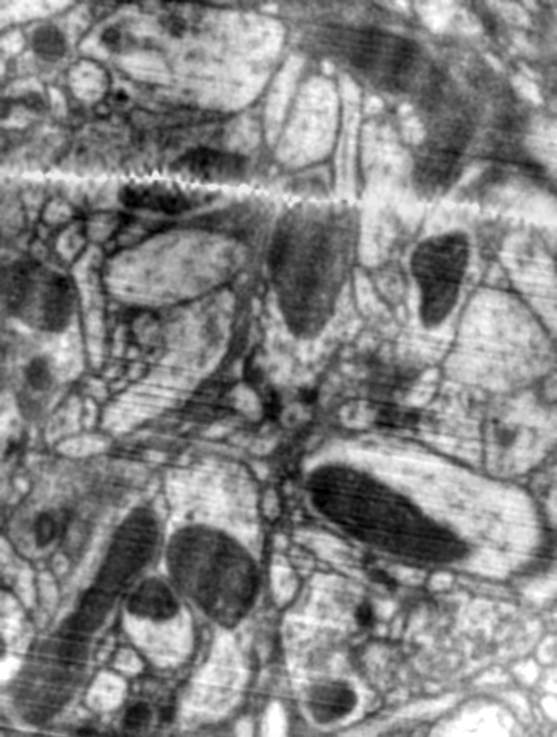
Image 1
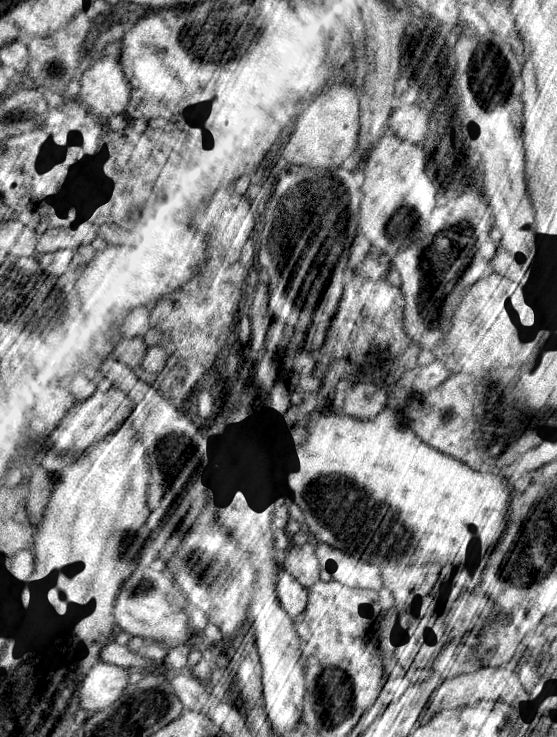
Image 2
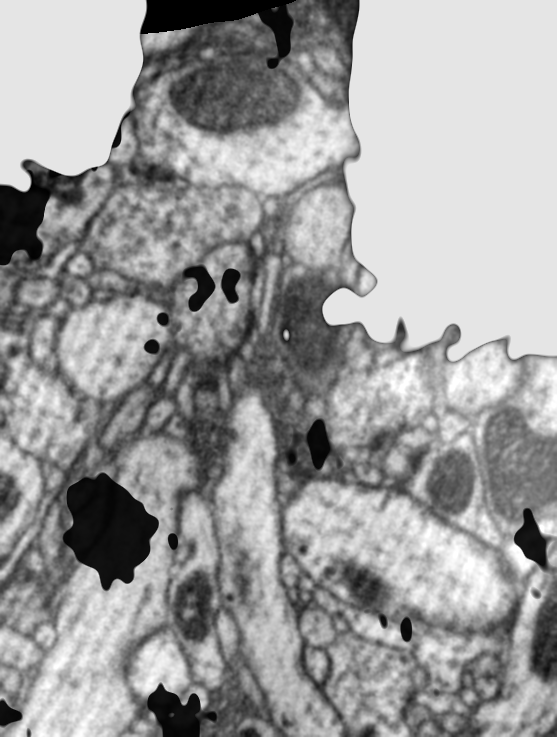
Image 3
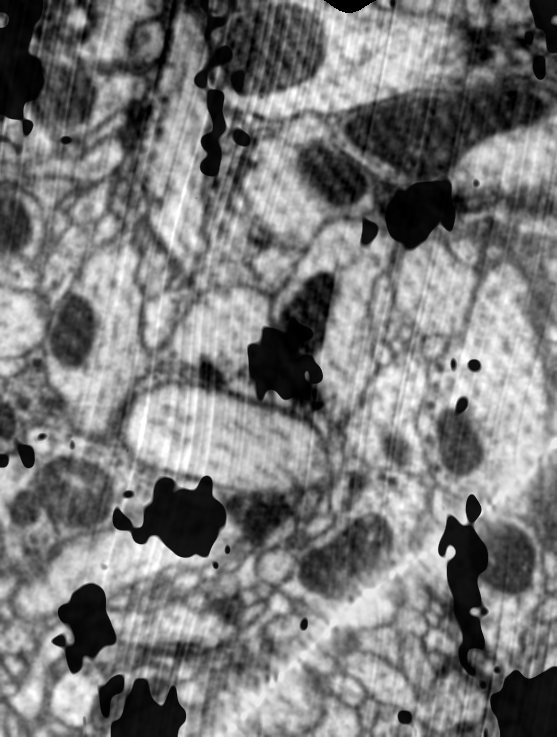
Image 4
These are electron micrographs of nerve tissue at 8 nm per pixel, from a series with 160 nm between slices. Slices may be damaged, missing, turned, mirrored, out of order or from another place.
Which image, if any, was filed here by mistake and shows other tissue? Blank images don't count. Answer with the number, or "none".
none

